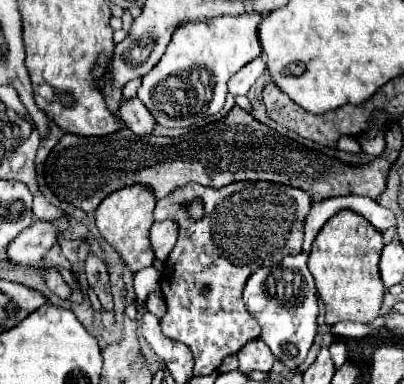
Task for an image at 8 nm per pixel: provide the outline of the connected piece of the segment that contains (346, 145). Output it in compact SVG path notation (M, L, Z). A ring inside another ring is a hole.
M341 137L339 143L337 143L337 147L339 147L341 151L347 151L347 153L361 153L361 151L363 151L361 145L359 145L359 141L353 139L353 137Z

